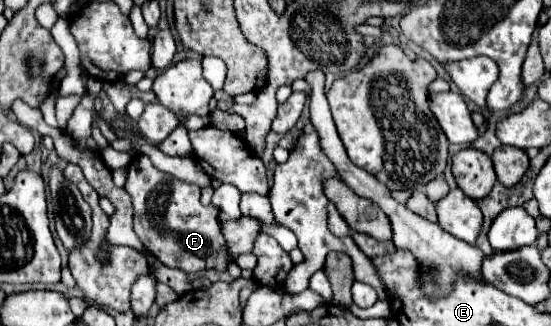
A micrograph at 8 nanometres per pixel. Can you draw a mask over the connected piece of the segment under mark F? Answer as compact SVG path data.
M147 155L135 157L127 171L125 191L129 191L133 201L133 229L145 249L149 249L163 265L185 273L199 273L205 269L225 271L229 257L221 235L221 223L217 219L219 213L213 205L201 205L201 189L193 183L175 181L167 173L157 171Z

